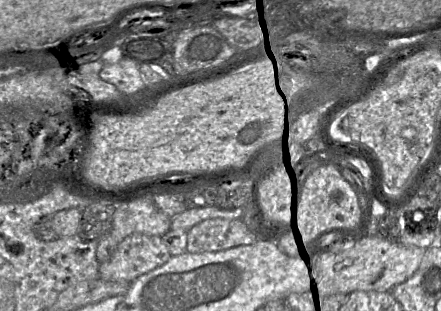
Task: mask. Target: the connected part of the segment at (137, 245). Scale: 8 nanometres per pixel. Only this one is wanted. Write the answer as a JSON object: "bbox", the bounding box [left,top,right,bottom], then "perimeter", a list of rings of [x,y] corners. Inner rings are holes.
{"bbox":[99,234,170,284],"perimeter":[[[132,234],[118,245],[109,261],[99,264],[99,277],[131,284],[139,276],[165,264],[170,257],[162,237]]]}

